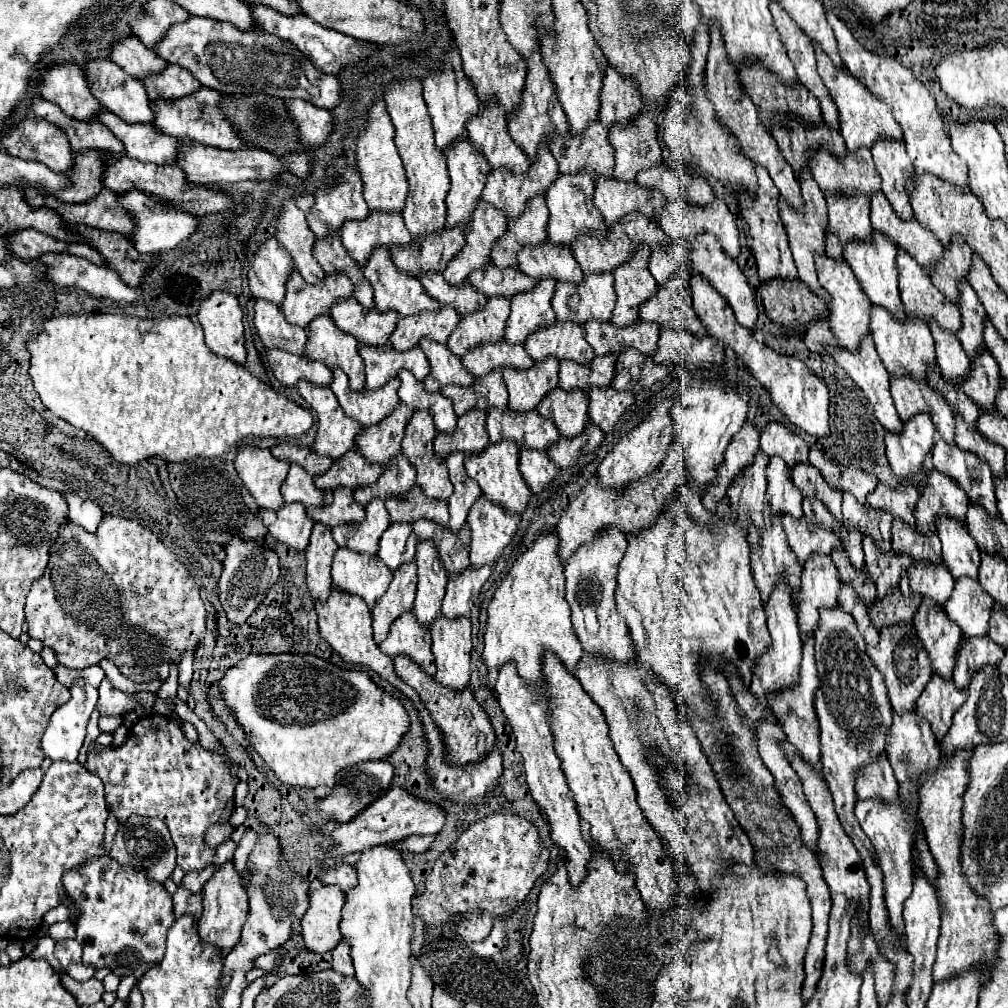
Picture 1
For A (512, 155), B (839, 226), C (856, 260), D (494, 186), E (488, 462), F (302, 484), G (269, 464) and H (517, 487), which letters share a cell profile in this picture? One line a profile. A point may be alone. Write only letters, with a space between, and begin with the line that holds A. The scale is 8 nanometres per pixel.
A
B
C
D
E H
F
G

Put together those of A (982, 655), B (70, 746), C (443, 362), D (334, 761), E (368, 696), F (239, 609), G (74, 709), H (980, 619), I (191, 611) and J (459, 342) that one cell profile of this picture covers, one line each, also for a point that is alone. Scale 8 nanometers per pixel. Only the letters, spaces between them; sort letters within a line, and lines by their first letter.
A
B G
C
D E
F
H
I
J

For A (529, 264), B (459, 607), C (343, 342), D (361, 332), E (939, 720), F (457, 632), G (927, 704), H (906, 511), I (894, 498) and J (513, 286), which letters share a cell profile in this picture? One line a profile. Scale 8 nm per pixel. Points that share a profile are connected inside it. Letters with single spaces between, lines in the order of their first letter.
A
B
C
D
E G
F
H I
J

